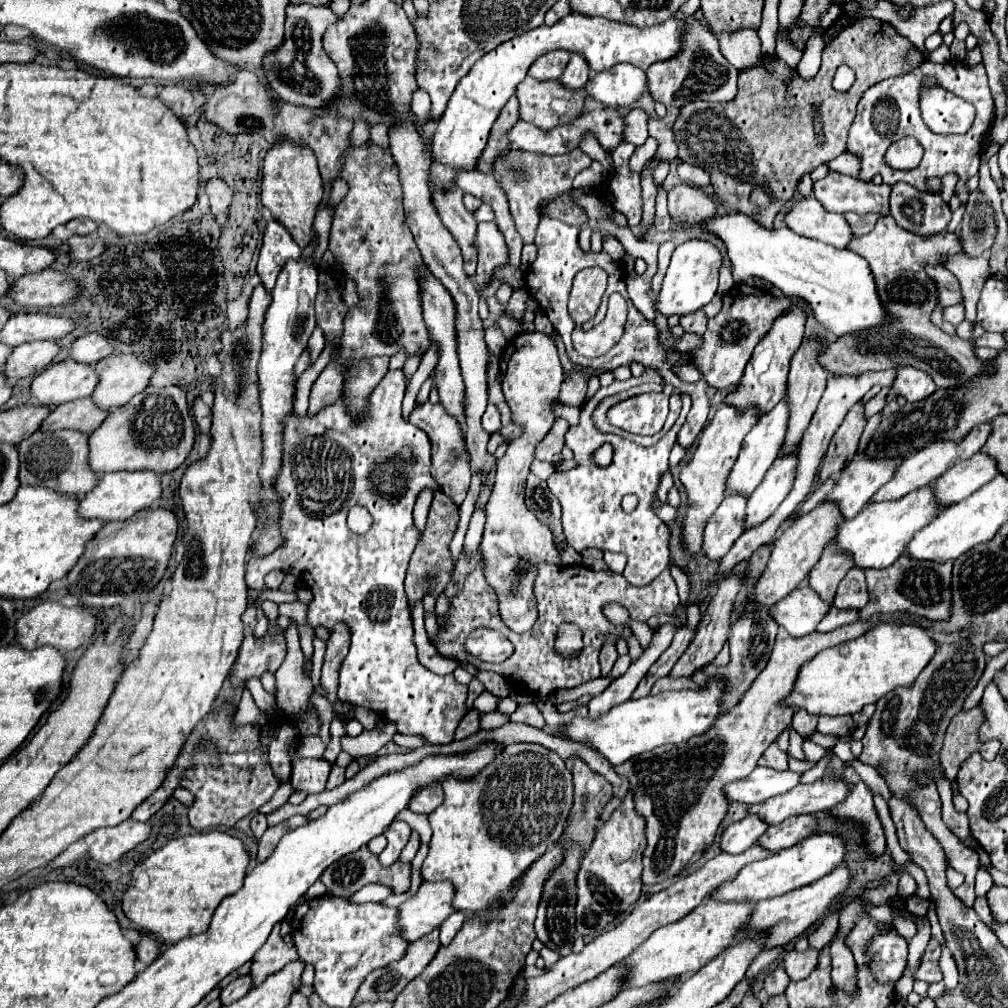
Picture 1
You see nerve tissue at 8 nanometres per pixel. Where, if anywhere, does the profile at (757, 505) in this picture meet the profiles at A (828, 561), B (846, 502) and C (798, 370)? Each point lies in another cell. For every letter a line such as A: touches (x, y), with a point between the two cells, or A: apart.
A: apart
B: apart
C: touches (787, 455)

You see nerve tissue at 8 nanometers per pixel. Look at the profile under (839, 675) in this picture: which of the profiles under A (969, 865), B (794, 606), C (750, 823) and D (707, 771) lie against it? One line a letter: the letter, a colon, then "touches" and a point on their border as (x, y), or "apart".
A: touches (914, 680)
B: apart
C: apart
D: touches (813, 657)

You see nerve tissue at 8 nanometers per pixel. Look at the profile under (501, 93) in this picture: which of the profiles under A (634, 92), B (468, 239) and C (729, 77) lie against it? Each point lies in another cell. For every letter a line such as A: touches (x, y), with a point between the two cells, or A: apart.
A: touches (620, 63)
B: touches (441, 192)
C: touches (678, 54)

